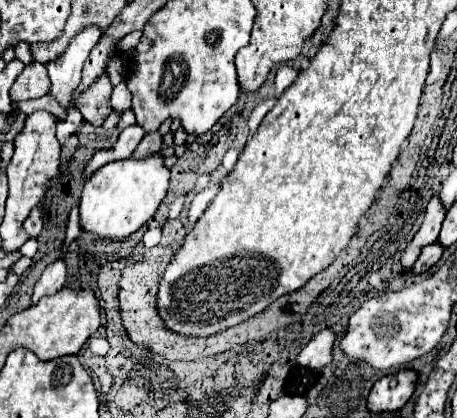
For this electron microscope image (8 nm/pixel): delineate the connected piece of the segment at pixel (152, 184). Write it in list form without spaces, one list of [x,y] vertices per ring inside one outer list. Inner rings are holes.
[[[151,154],[139,160],[125,158],[105,164],[105,168],[93,172],[93,176],[85,182],[79,202],[81,228],[101,238],[127,238],[157,212],[167,194],[169,176],[171,170],[165,166],[165,156],[161,154]]]

